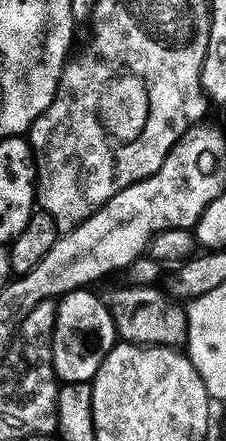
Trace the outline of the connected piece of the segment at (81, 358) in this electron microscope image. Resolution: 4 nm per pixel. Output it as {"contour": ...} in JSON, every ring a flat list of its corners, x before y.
{"contour":[[81,289,59,296,52,338,52,367,61,384,91,383,106,353,117,342,116,326,99,294,95,295,92,289]]}

